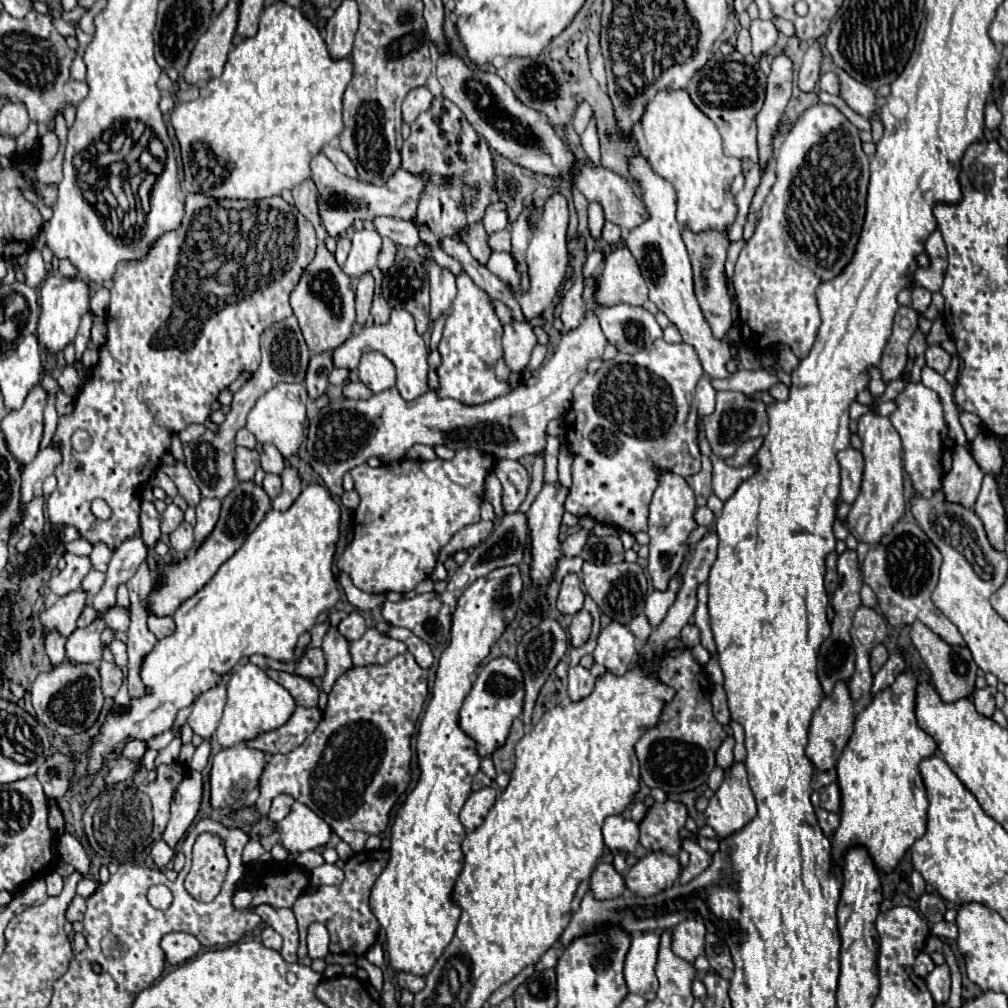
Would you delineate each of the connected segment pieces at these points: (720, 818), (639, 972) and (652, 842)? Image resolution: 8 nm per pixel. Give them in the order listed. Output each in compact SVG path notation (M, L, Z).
M737 761L731 765L731 769L725 769L721 787L709 799L705 821L717 835L727 837L747 825L756 814L755 797L747 781L745 765L743 761Z
M653 931L633 935L631 949L625 959L625 981L629 991L645 999L655 999L657 993L655 965L659 953L659 939L661 937Z
M681 801L653 803L639 823L641 845L647 849L661 849L669 855L677 855L681 849L679 829L685 825L689 813Z

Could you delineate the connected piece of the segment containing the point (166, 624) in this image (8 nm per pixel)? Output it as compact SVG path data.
M149 611L149 613L147 613L147 627L149 627L149 631L151 631L157 639L163 639L163 637L167 637L167 635L173 633L175 623L173 623L173 619L171 619L169 615L157 617L153 611Z

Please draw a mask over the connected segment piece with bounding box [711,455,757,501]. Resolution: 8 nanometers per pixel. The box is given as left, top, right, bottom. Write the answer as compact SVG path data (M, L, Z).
M711 455L711 459L713 459L713 493L721 501L727 501L737 491L737 485L741 485L744 480L751 477L757 470L757 467L752 464L739 467L739 469L727 467L723 463L723 459L715 457L715 455Z

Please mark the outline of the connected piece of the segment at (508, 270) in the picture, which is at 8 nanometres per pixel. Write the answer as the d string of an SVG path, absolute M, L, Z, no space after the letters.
M493 253L487 263L487 269L495 273L503 283L507 283L513 291L519 291L521 275L515 271L515 261L511 253Z

